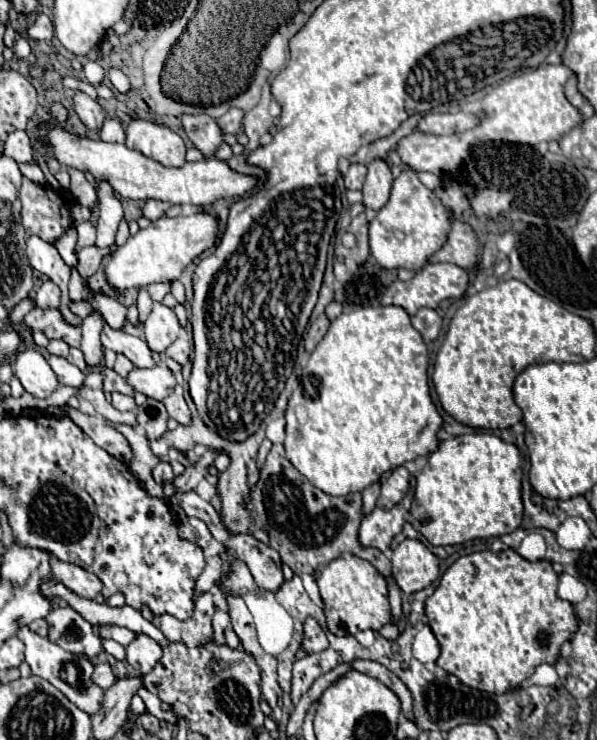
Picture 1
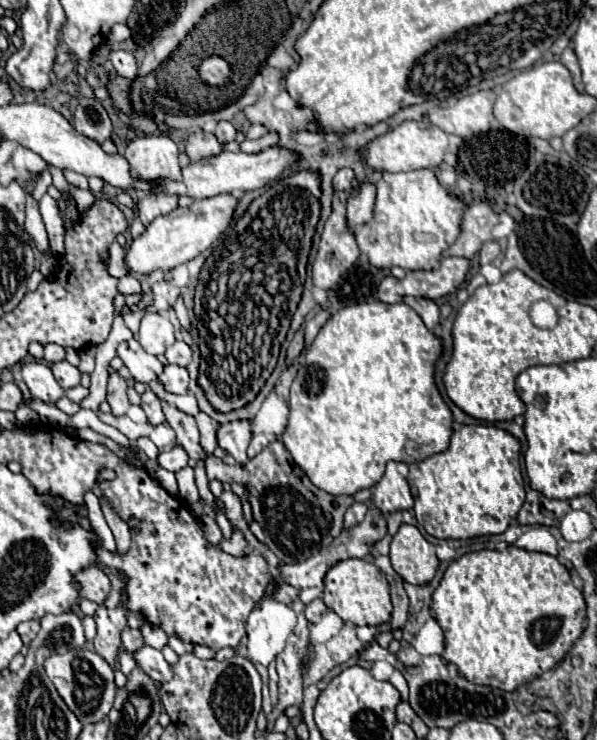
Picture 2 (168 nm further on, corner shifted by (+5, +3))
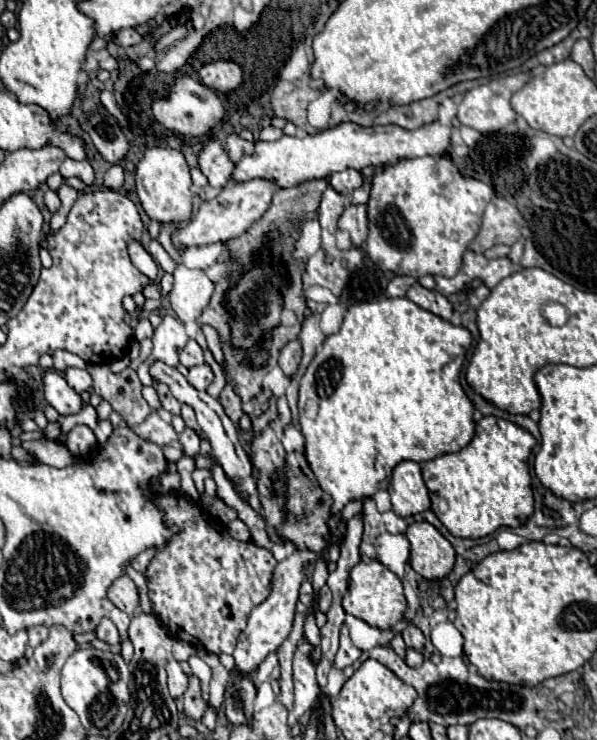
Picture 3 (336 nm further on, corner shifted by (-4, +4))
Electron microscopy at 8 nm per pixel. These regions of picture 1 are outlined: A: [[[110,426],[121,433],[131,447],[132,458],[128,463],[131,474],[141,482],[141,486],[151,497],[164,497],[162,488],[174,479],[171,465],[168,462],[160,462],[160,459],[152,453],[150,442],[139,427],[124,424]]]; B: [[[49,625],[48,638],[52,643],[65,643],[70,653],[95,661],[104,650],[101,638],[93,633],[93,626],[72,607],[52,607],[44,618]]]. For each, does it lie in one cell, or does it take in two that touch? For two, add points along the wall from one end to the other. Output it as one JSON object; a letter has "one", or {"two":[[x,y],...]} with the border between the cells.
{"A":{"two":[[159,461],[152,469],[151,475],[162,487]]},"B":"one"}

